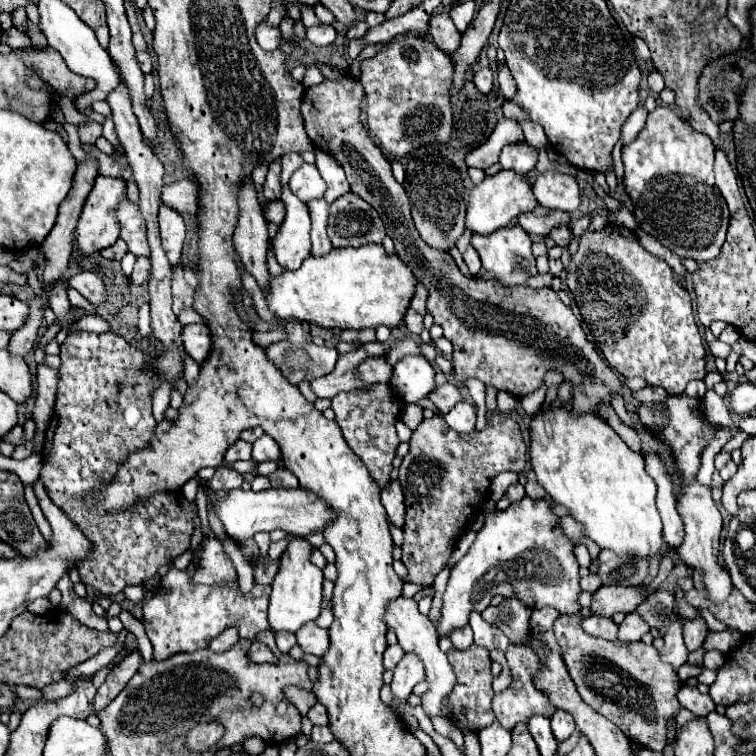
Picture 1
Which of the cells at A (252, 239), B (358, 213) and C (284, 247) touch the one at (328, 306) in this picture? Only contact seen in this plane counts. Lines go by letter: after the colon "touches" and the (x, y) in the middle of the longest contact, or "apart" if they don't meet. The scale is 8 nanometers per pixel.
A: touches (268, 285)
B: touches (357, 247)
C: touches (298, 267)

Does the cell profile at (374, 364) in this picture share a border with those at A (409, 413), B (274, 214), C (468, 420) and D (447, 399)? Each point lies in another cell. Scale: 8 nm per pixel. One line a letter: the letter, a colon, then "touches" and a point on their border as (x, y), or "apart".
A: apart
B: apart
C: apart
D: apart

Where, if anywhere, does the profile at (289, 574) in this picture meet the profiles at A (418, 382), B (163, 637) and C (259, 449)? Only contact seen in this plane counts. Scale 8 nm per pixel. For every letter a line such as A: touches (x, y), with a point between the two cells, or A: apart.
A: apart
B: touches (268, 607)
C: apart

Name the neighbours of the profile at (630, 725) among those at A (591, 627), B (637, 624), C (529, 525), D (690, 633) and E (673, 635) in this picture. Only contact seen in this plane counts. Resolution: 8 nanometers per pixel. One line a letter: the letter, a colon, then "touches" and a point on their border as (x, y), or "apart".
A: touches (594, 635)
B: touches (627, 641)
C: touches (570, 613)
D: apart
E: touches (666, 662)

